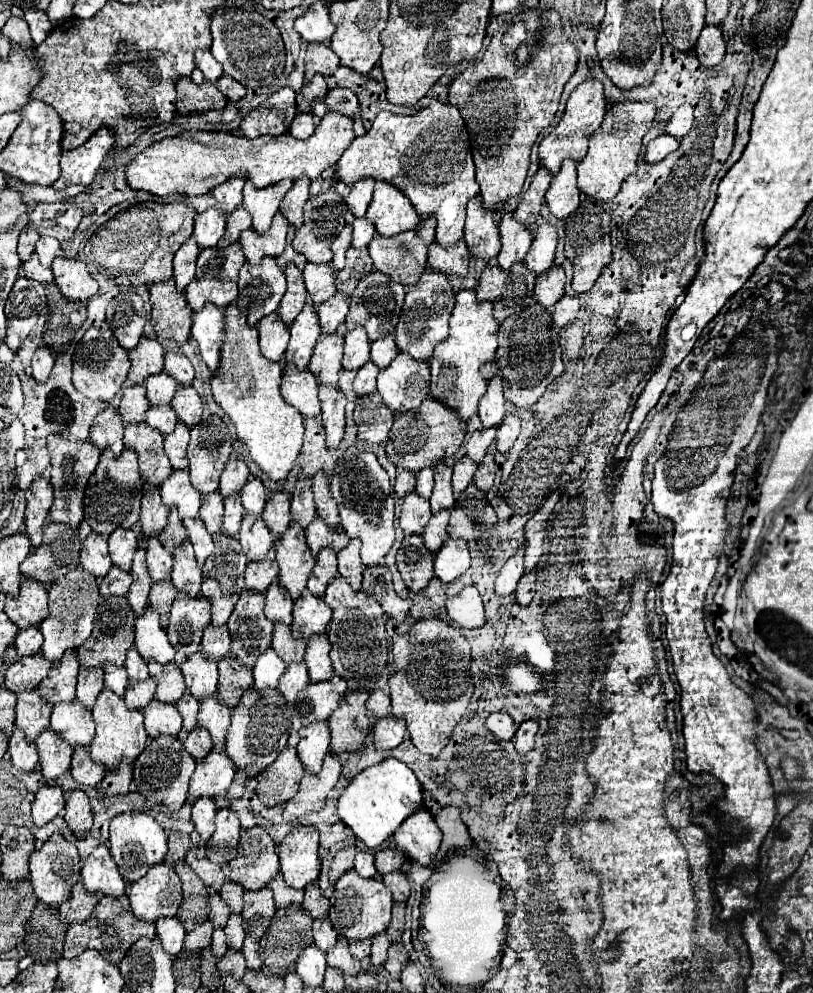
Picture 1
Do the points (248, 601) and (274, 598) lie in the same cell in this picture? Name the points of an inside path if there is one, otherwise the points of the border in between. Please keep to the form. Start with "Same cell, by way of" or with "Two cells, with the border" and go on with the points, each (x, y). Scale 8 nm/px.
Two cells, with the border (264, 594), (265, 616), (272, 623), (274, 623)

